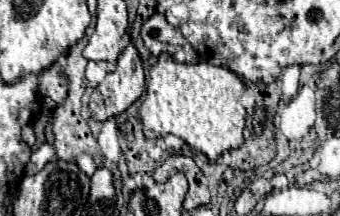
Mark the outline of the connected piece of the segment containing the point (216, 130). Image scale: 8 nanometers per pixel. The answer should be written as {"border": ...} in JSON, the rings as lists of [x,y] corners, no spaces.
{"border":[[[161,54],[157,64],[149,72],[147,98],[139,108],[143,134],[147,138],[175,134],[193,150],[203,152],[209,160],[217,160],[217,156],[221,156],[225,150],[233,150],[243,144],[243,90],[243,80],[229,68],[215,66],[211,62],[179,64],[173,62],[169,54]]]}

